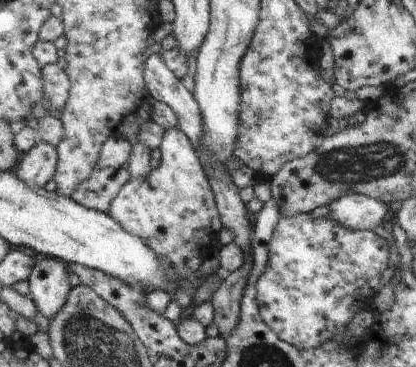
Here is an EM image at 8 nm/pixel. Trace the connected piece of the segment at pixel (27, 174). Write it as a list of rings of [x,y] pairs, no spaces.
[[[39,141],[22,158],[17,168],[17,176],[26,183],[35,183],[40,187],[48,185],[55,176],[59,162],[59,151],[52,144]]]

